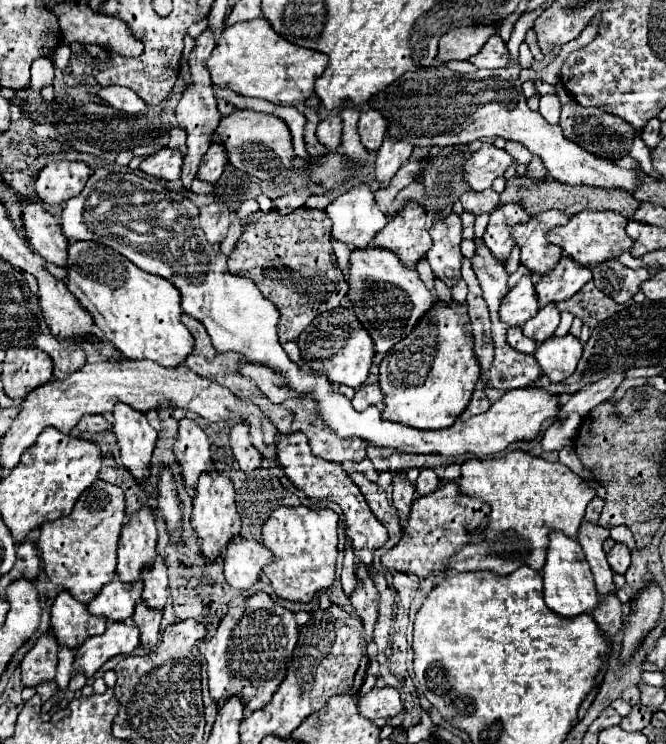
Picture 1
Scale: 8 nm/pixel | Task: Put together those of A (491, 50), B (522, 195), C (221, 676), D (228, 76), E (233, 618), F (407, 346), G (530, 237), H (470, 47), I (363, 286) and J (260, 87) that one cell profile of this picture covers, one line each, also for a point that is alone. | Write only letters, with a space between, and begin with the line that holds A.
A
B
C E
D J
F
G
H
I

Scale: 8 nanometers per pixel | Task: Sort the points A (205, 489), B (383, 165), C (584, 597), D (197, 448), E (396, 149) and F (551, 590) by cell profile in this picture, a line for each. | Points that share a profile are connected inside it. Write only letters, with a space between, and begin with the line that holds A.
A
B E
C F
D

